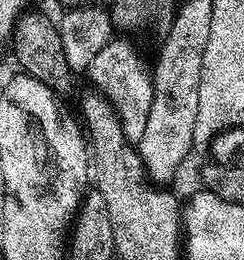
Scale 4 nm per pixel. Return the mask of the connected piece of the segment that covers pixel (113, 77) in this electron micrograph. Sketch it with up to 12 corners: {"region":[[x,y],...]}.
{"region":[[112,38],[85,76],[137,142],[153,106],[152,73]]}

